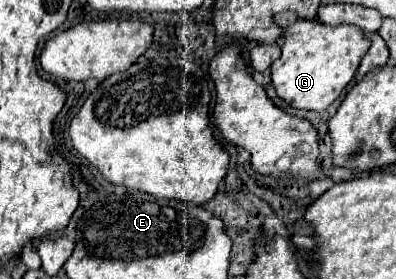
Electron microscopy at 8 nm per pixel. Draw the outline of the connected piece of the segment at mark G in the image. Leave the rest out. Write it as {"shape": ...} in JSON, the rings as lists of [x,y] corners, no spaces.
{"shape":[[[305,18],[285,22],[283,54],[271,64],[271,78],[277,96],[293,108],[323,112],[353,80],[359,68],[359,60],[367,54],[369,46],[371,40],[365,36],[365,32],[349,24],[333,28],[321,24],[319,20]]]}

